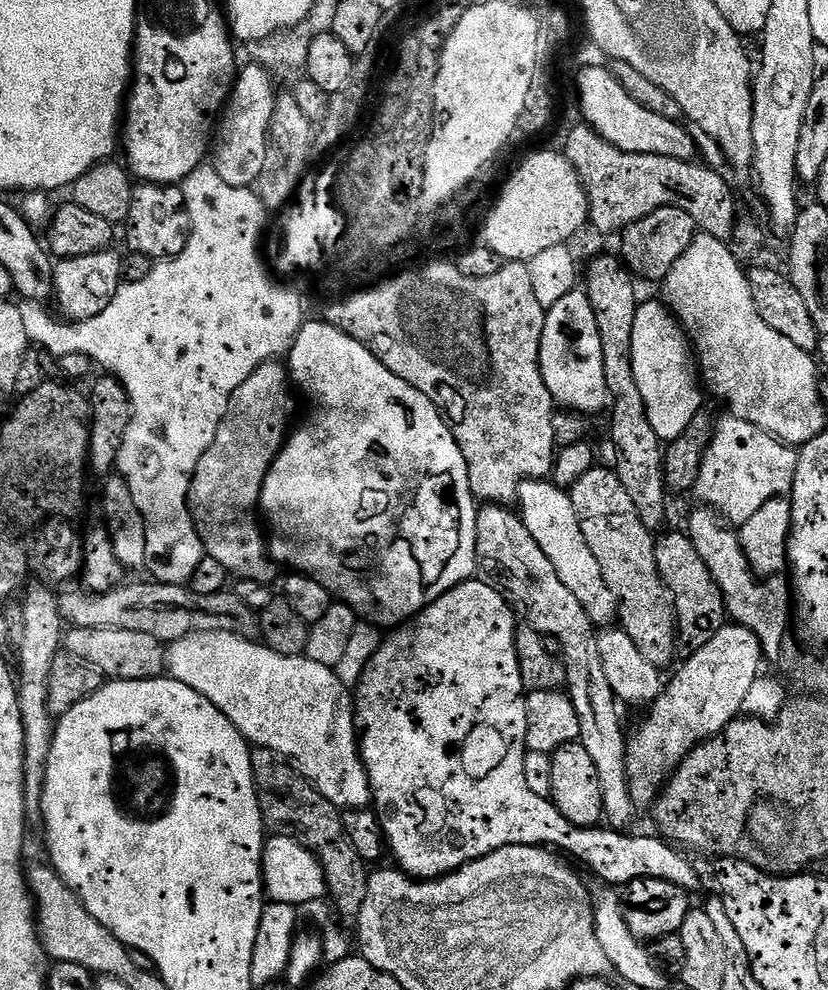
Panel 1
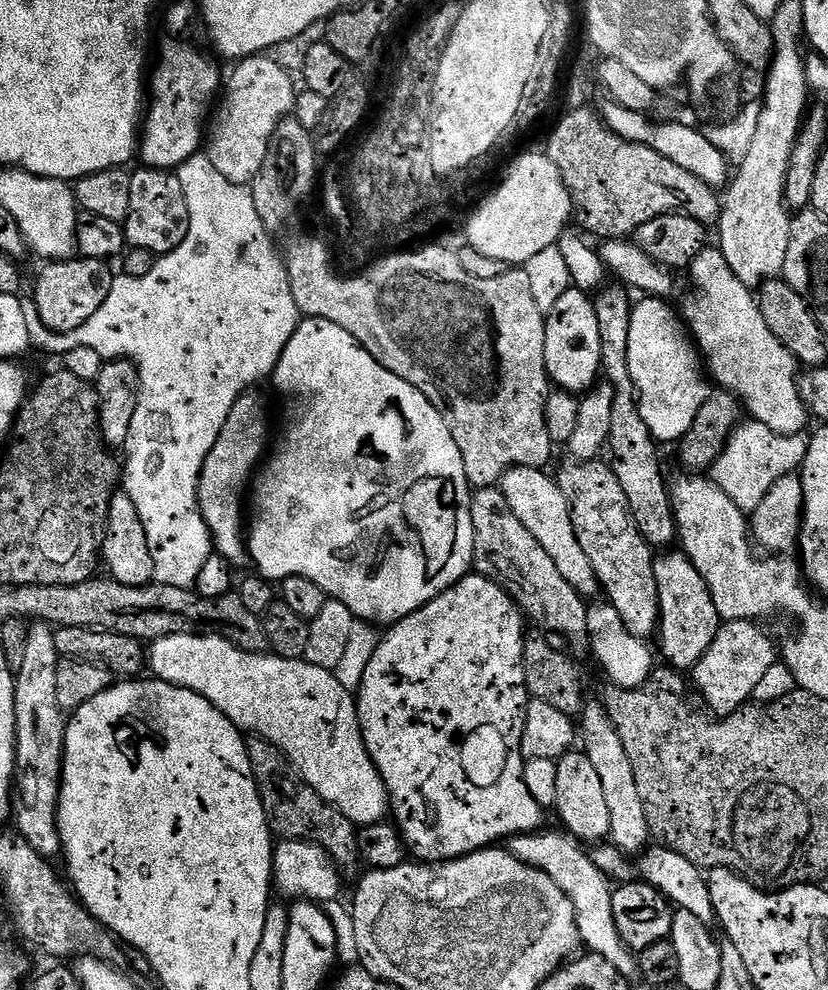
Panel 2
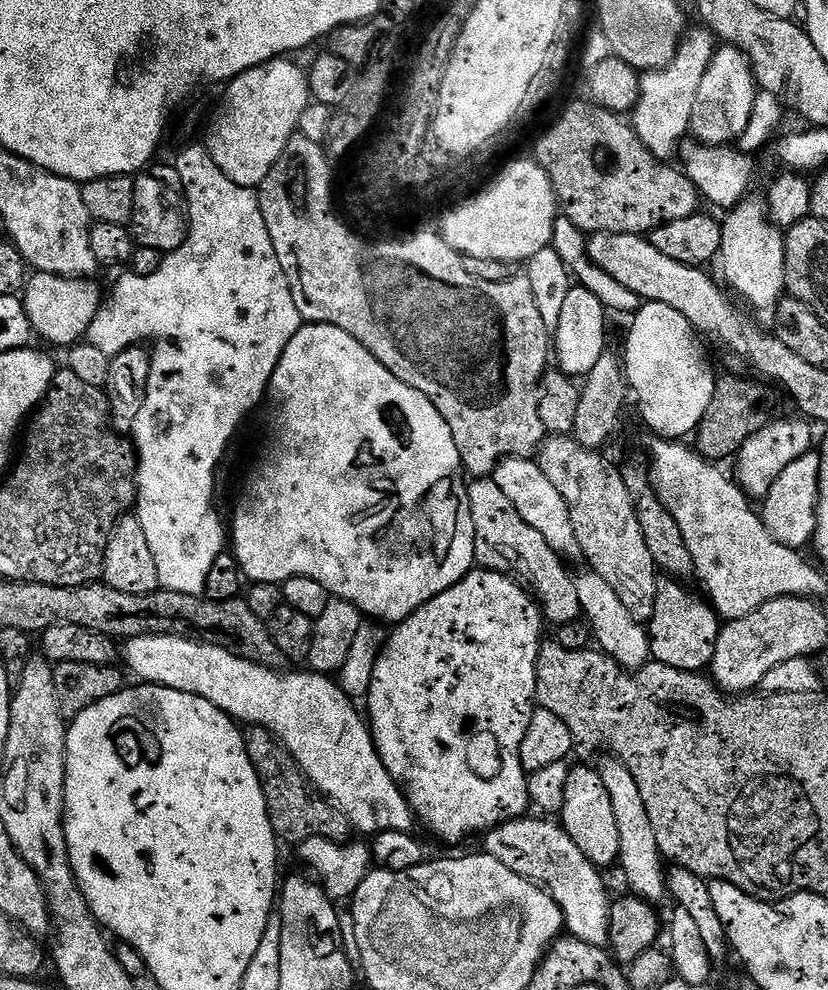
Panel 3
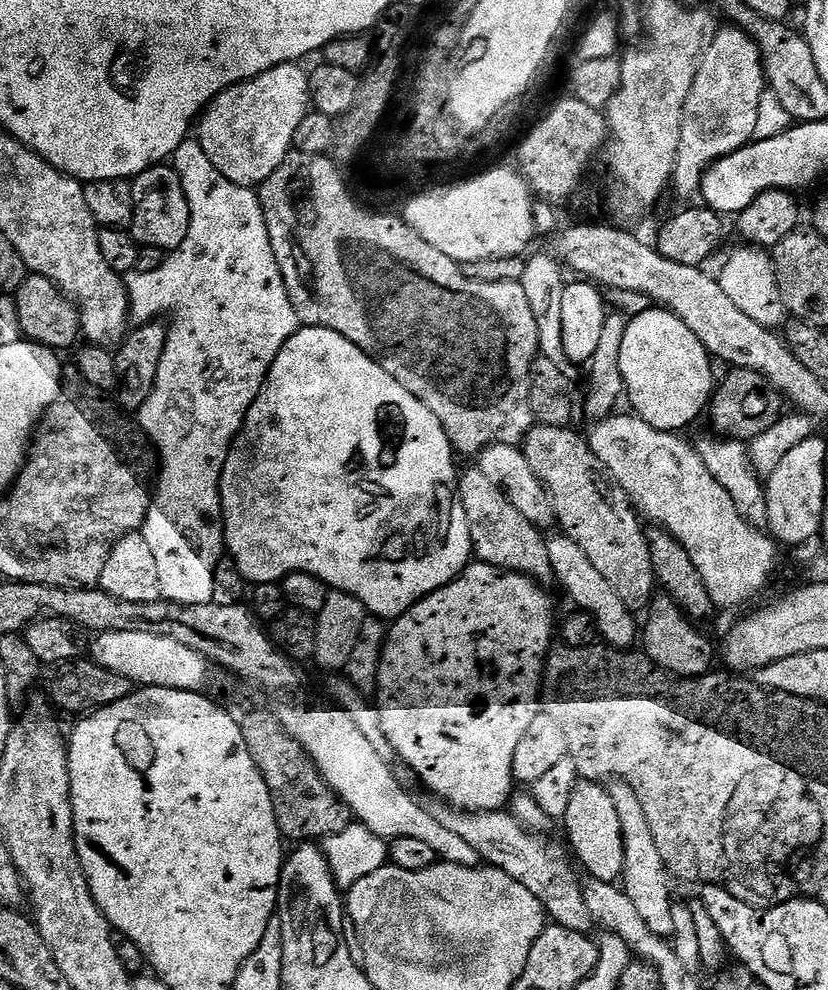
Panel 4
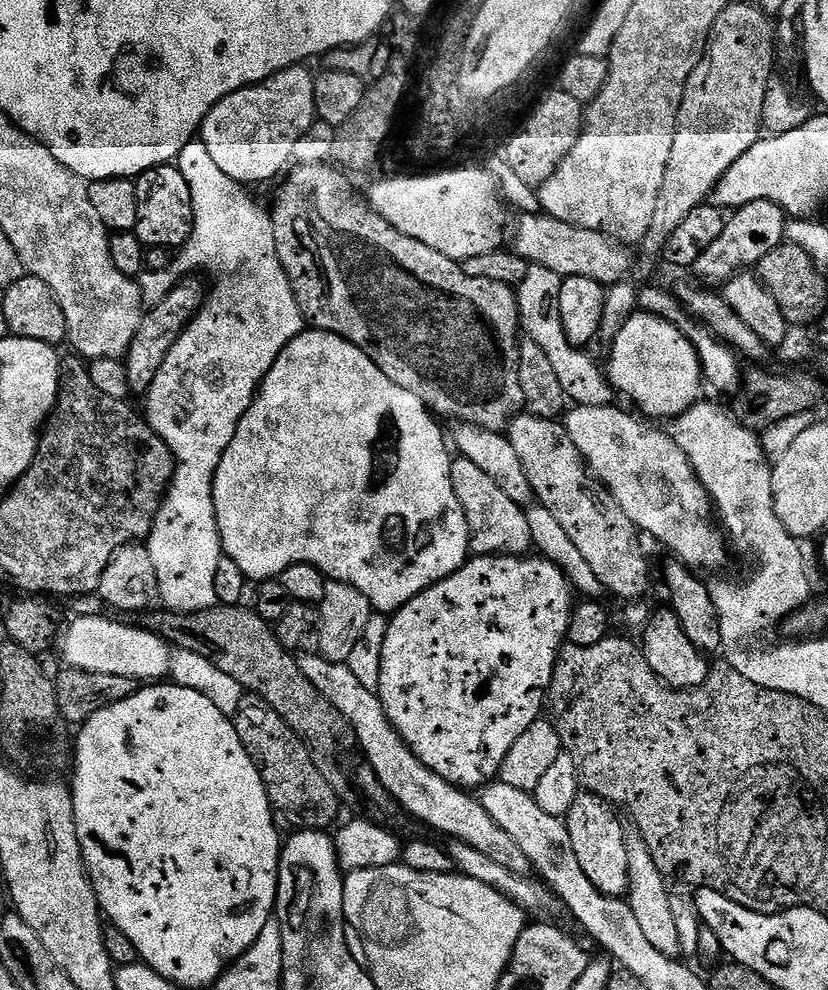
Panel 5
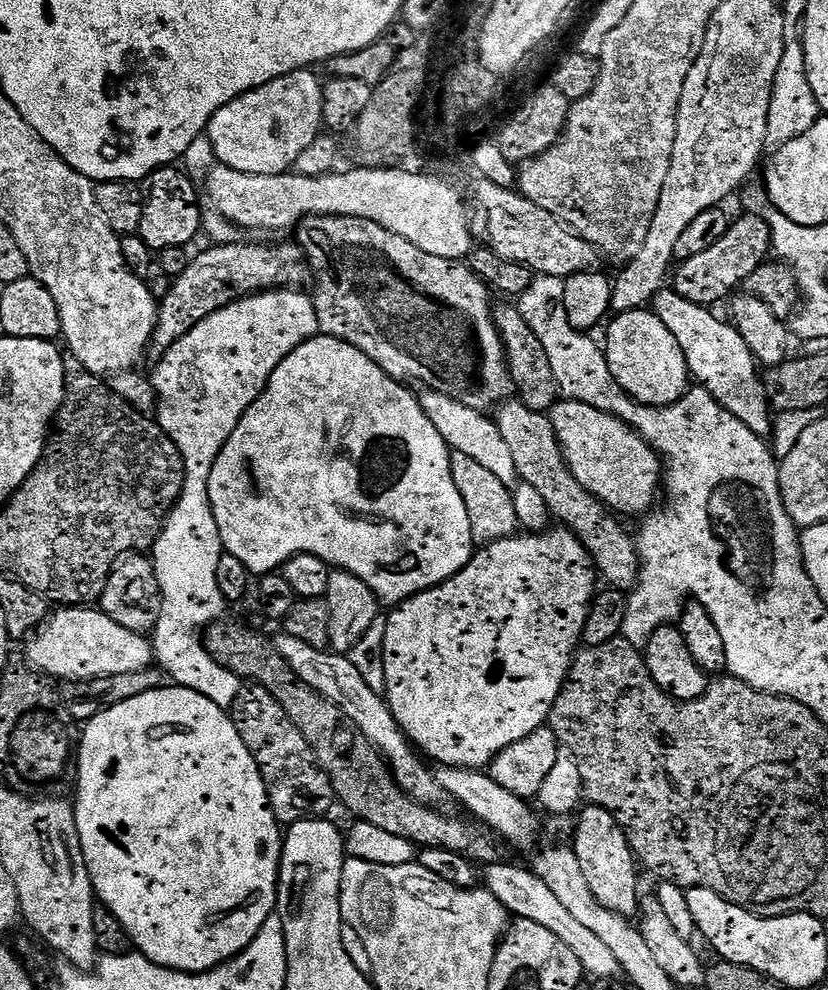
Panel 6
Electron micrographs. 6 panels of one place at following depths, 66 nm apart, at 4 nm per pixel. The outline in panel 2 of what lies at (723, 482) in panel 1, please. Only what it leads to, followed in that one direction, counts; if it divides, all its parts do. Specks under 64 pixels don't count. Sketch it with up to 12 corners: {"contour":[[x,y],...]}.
{"contour":[[749,419],[711,479],[745,514],[803,465],[809,437]]}

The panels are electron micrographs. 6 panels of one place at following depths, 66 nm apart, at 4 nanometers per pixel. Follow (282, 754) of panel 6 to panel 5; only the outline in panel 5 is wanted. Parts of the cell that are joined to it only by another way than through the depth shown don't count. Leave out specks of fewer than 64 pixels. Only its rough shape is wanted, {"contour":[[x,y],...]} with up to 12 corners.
{"contour":[[248,694],[234,723],[277,825],[331,829],[342,797],[307,744]]}

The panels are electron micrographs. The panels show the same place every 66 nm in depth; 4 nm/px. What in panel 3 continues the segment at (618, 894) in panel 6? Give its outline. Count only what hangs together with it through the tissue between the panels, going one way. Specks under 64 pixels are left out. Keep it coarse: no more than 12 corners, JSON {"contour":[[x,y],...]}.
{"contour":[[569,767],[558,814],[601,870],[620,859],[610,793],[595,767]]}

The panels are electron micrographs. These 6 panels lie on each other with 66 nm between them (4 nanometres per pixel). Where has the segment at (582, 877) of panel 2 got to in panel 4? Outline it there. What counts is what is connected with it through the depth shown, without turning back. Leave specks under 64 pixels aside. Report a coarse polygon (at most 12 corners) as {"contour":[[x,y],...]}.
{"contour":[[431,809],[485,865],[522,882],[555,923],[583,933],[577,869],[509,811]]}

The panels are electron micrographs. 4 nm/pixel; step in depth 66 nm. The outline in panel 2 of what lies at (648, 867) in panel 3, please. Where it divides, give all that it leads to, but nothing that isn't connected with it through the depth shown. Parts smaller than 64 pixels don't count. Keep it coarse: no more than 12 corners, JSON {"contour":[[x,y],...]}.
{"contour":[[587,703],[582,750],[602,781],[610,843],[643,853],[652,831],[630,754],[603,703]]}

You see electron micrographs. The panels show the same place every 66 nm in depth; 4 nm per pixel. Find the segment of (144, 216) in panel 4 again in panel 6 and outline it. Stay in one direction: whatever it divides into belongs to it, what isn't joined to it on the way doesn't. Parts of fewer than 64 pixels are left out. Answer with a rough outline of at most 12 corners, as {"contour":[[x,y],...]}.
{"contour":[[176,166],[142,181],[139,235],[157,253],[202,232],[202,196]]}

